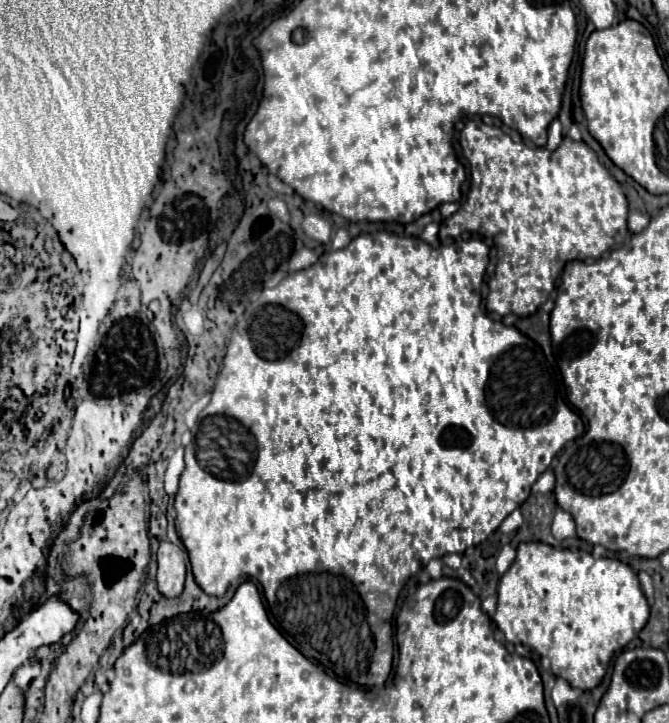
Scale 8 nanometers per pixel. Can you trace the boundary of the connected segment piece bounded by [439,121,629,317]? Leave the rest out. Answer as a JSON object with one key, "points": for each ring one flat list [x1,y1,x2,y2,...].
{"points":[[469,121,459,133,459,145,471,165,471,185,459,211,441,223,439,237,444,241,448,237,458,238,465,231,481,231,482,235,493,239,497,265,489,281,489,311,495,311,500,316,514,313,521,317,535,313,547,301,553,291,553,283,561,275,567,261,597,259,615,245,615,235,619,231,627,233,627,199,619,183,583,141,573,141,565,135,555,151,547,151,545,147,515,143,499,127]]}

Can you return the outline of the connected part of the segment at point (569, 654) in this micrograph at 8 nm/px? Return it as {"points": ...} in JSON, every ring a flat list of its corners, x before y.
{"points":[[519,543,513,565,499,581,497,607,493,621,508,642,535,649,551,661,551,671,573,687,587,691,599,685,607,673,609,661,645,627,649,605,641,591,637,573,625,563,607,557,593,557,585,551,557,549,547,543]]}

